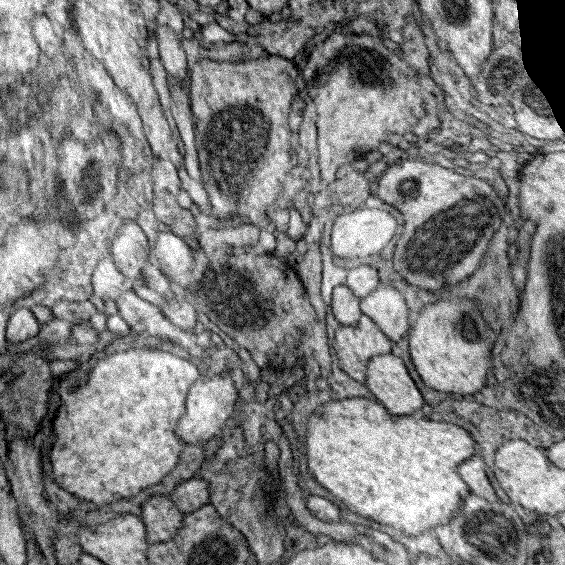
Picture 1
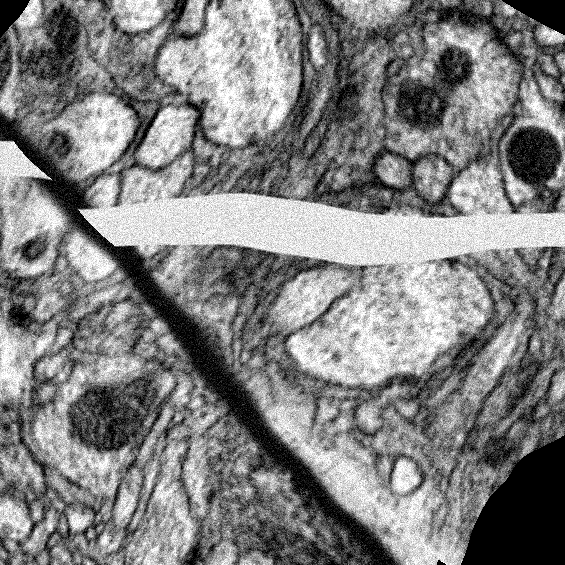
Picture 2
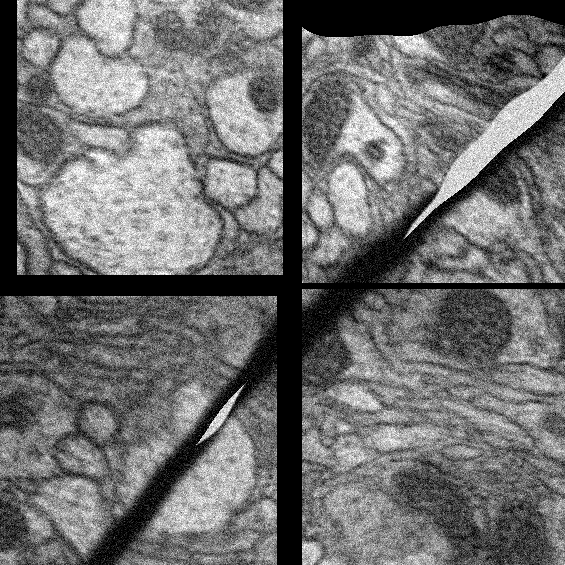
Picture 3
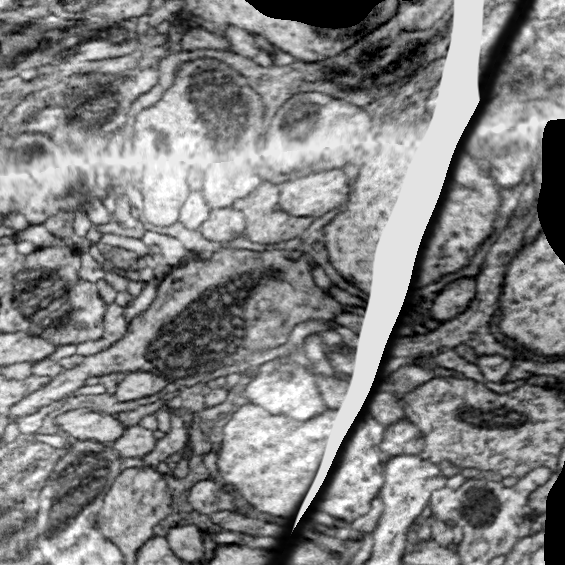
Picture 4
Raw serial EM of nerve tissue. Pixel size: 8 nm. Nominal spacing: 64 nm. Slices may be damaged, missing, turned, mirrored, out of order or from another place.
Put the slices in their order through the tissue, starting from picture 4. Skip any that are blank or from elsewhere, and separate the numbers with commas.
4, 3, 2, 1

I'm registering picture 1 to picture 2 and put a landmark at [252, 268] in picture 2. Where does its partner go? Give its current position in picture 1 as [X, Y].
[269, 387]

